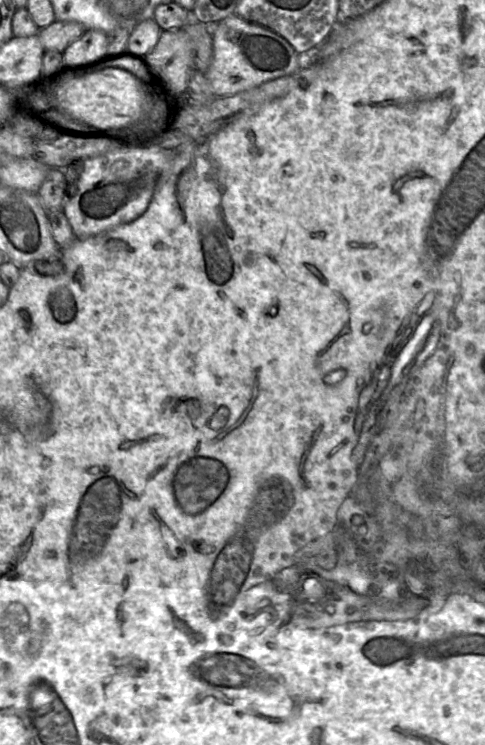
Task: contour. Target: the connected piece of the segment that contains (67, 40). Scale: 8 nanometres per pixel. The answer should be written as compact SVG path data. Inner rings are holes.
M55 21L49 26L39 30L38 36L45 51L58 51L63 53L65 49L87 31L86 27L75 21Z

